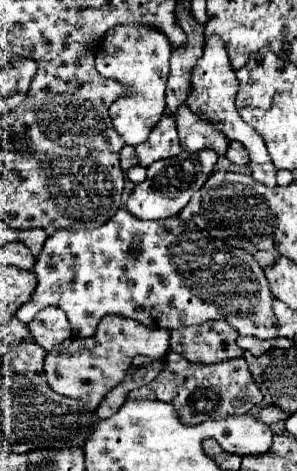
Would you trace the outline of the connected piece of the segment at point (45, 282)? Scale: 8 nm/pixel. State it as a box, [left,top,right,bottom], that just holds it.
[17,208,277,340]

